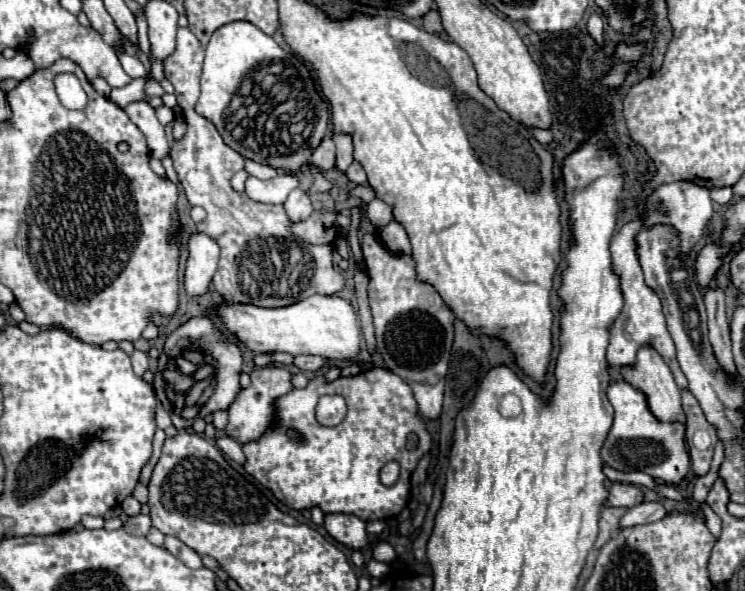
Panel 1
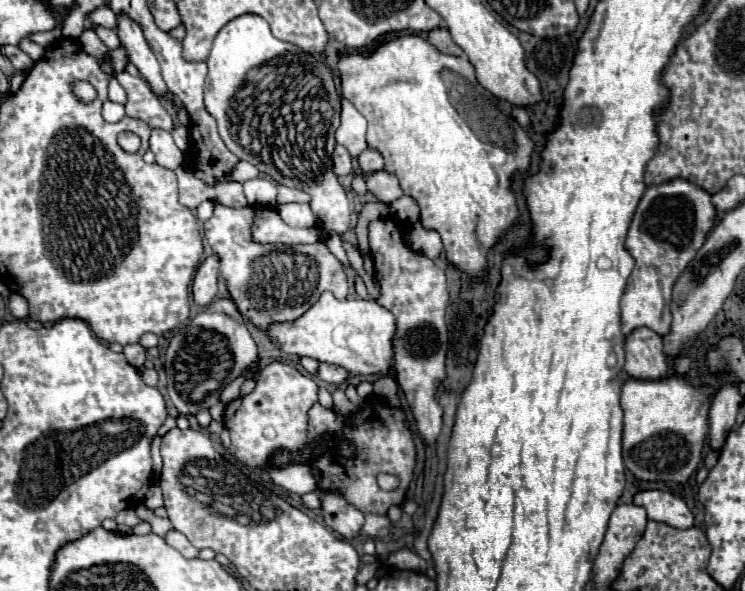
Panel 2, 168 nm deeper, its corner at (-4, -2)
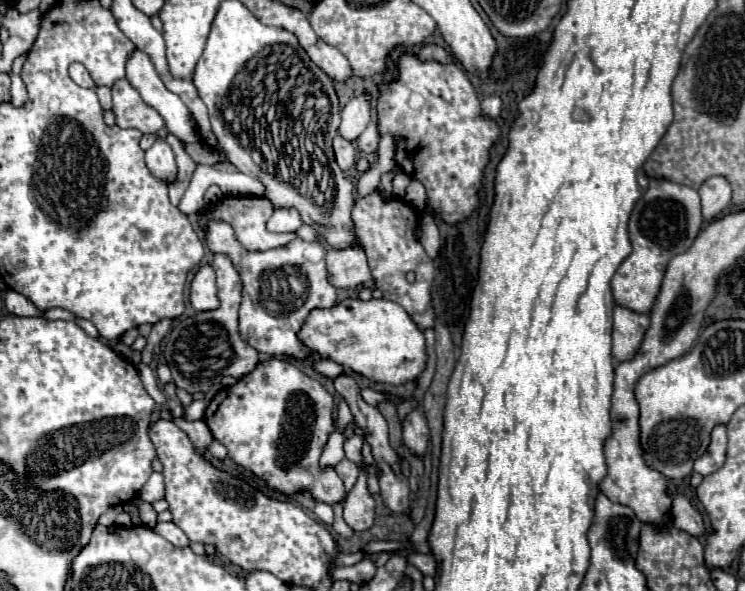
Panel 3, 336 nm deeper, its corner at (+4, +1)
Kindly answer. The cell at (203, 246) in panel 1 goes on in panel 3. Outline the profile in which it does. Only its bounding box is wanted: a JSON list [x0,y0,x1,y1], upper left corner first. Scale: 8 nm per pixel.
[191,265,219,313]

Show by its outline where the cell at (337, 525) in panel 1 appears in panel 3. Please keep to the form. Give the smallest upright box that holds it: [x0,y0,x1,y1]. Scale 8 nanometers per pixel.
[205,359,345,505]

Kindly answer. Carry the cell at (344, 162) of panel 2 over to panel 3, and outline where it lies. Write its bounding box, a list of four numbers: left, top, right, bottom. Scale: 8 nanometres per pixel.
[333,137,359,171]

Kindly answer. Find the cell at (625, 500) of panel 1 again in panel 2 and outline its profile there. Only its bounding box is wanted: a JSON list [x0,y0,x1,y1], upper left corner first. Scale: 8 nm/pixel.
[633,490,693,528]

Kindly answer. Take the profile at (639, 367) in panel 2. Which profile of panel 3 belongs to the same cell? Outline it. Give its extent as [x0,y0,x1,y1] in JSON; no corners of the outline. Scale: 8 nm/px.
[613,305,647,361]

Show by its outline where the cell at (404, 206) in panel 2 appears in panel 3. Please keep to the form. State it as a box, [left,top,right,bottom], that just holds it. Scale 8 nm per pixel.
[405,179,427,213]

